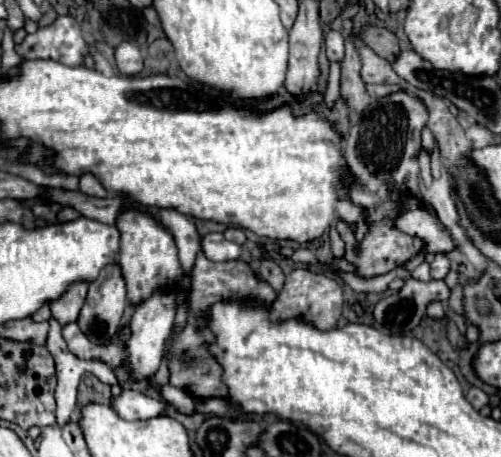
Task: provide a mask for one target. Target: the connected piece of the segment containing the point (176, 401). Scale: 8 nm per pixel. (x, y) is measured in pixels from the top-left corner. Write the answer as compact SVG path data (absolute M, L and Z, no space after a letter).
M166 385L166 387L156 387L156 391L160 391L160 395L180 413L184 415L194 415L196 413L196 407L194 407L194 399L182 391L182 389L176 389L172 385Z

